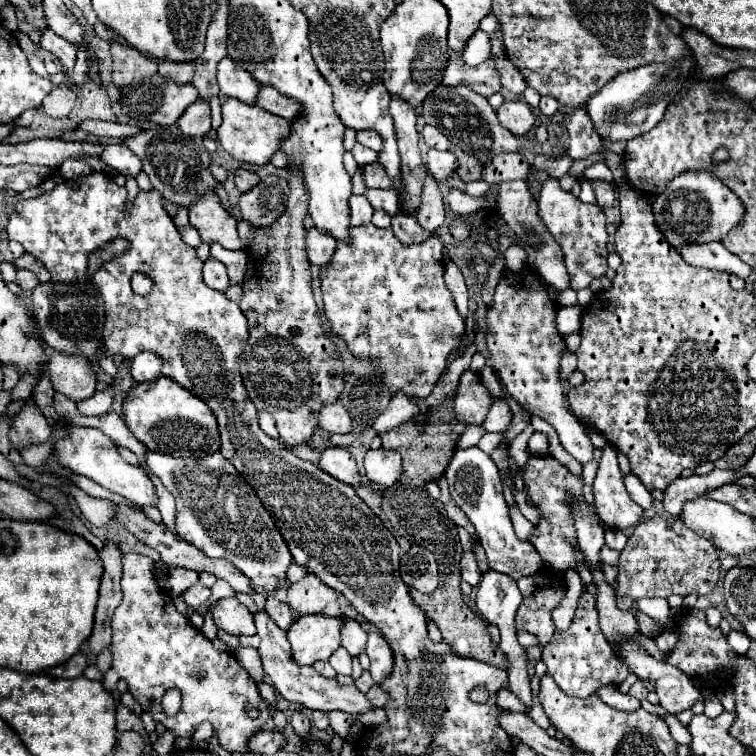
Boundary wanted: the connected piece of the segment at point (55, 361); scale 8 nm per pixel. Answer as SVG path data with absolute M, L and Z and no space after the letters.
M50 351L48 375L54 389L72 401L82 401L96 393L96 377L84 357L68 357Z

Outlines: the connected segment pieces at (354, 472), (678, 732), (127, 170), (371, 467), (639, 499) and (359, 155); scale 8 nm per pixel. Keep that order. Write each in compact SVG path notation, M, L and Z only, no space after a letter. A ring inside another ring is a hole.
M330 447L320 453L320 469L350 487L356 487L362 481L354 457L342 447Z
M666 715L664 721L670 727L670 735L674 737L674 741L682 743L682 745L688 745L688 729L676 719L676 715Z
M104 145L102 161L128 177L136 177L142 171L142 161L126 145Z
M376 449L376 451L368 451L366 453L366 477L372 483L378 485L386 485L392 487L400 475L402 475L402 457L398 451L388 451L388 449Z
M630 473L630 475L624 477L624 485L626 485L626 489L628 489L628 495L630 495L642 509L648 509L648 507L654 503L650 491L636 479L634 473Z
M360 143L354 145L352 155L354 155L354 159L356 159L358 165L368 165L368 163L376 161L376 151L372 151L372 149L368 149L368 147L360 145Z

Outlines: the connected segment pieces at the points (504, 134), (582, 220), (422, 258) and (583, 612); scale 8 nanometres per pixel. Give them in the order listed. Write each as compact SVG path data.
M436 87L432 97L422 105L422 117L428 125L438 127L452 145L462 149L464 153L474 155L478 161L486 163L498 153L524 153L522 139L504 129L496 117L496 111L488 105L486 97L472 93L472 89L460 87Z
M548 179L542 185L542 193L538 197L538 213L564 251L564 261L570 273L570 287L574 291L584 289L590 285L592 279L606 275L606 269L608 269L606 237L608 235L606 235L606 219L600 205L588 207L586 203L578 201L572 193L562 191L558 185L558 179Z
M372 223L368 225L360 225L360 227L352 227L350 229L350 235L352 235L352 243L338 243L336 247L336 253L334 253L334 259L332 259L332 265L328 265L328 269L320 269L320 281L322 281L322 295L324 295L324 313L332 325L332 333L336 333L336 337L340 337L342 341L346 341L348 349L360 357L360 359L368 359L368 361L374 361L378 363L386 373L386 385L390 387L392 393L396 393L398 389L404 389L406 395L414 395L418 399L424 399L432 393L436 381L440 379L444 367L446 367L446 359L448 359L448 353L456 347L462 347L462 341L465 332L465 319L460 317L460 313L456 311L456 305L454 305L454 299L452 299L452 293L446 289L444 285L444 279L442 279L442 273L444 273L444 245L442 241L432 235L428 241L420 243L420 245L404 245L400 243L392 229L378 229L374 227Z
M582 593L576 615L566 631L556 631L548 647L542 649L542 661L560 689L572 697L590 697L604 685L620 685L628 677L628 667L612 653L608 641L600 633L594 595Z

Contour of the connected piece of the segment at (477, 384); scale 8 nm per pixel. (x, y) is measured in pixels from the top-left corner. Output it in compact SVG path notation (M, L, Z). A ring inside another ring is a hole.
M464 371L460 377L460 387L454 397L454 411L460 421L466 425L482 425L486 413L492 405L492 399L482 385L480 377L472 371Z

